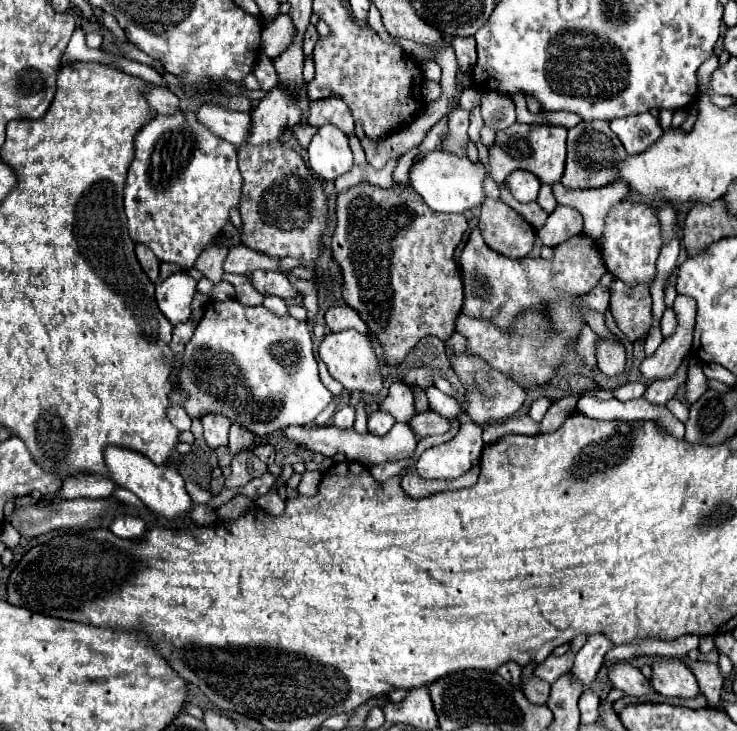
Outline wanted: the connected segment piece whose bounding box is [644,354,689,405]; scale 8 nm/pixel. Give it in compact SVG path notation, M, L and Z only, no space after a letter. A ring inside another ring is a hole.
M689 354L681 363L675 375L670 377L670 379L666 379L666 381L654 381L654 383L650 383L650 385L648 385L648 389L646 389L646 393L644 393L644 397L646 397L648 401L652 401L652 403L666 405L666 401L668 401L670 397L674 397L674 393L676 393L678 386L685 383L688 361Z

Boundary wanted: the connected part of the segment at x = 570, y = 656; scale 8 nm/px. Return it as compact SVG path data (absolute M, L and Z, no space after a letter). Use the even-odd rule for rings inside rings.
M586 635L574 637L574 639L570 641L570 649L568 649L566 655L562 655L562 657L548 657L544 663L540 663L540 665L536 667L534 673L536 673L540 679L544 679L544 681L554 683L562 673L566 673L566 671L572 669L572 661L574 661L576 653L580 651L580 647L584 645L584 641L586 641Z

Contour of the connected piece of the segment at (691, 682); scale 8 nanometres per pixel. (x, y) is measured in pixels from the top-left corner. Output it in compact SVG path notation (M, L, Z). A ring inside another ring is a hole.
M656 659L652 663L654 691L666 697L694 697L700 693L696 677L680 659Z

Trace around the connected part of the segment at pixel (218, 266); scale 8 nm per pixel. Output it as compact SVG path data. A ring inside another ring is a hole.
M212 243L208 245L208 249L204 249L204 253L200 253L198 261L196 261L196 269L204 273L206 279L210 279L212 283L220 283L222 281L222 275L224 275L224 269L222 269L222 263L228 255L228 247L222 245L222 243Z

